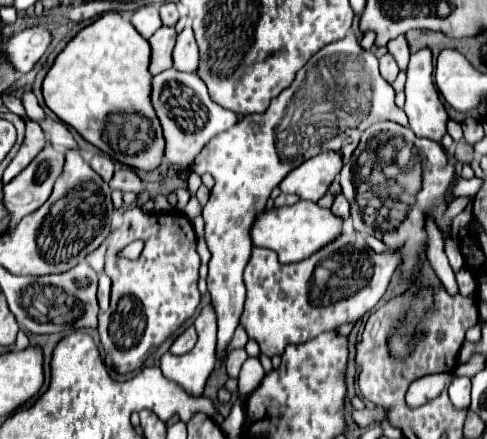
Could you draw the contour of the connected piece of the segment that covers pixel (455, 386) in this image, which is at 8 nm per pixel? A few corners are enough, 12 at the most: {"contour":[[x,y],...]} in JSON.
{"contour":[[454,374],[448,388],[454,408],[470,408],[470,378]]}

